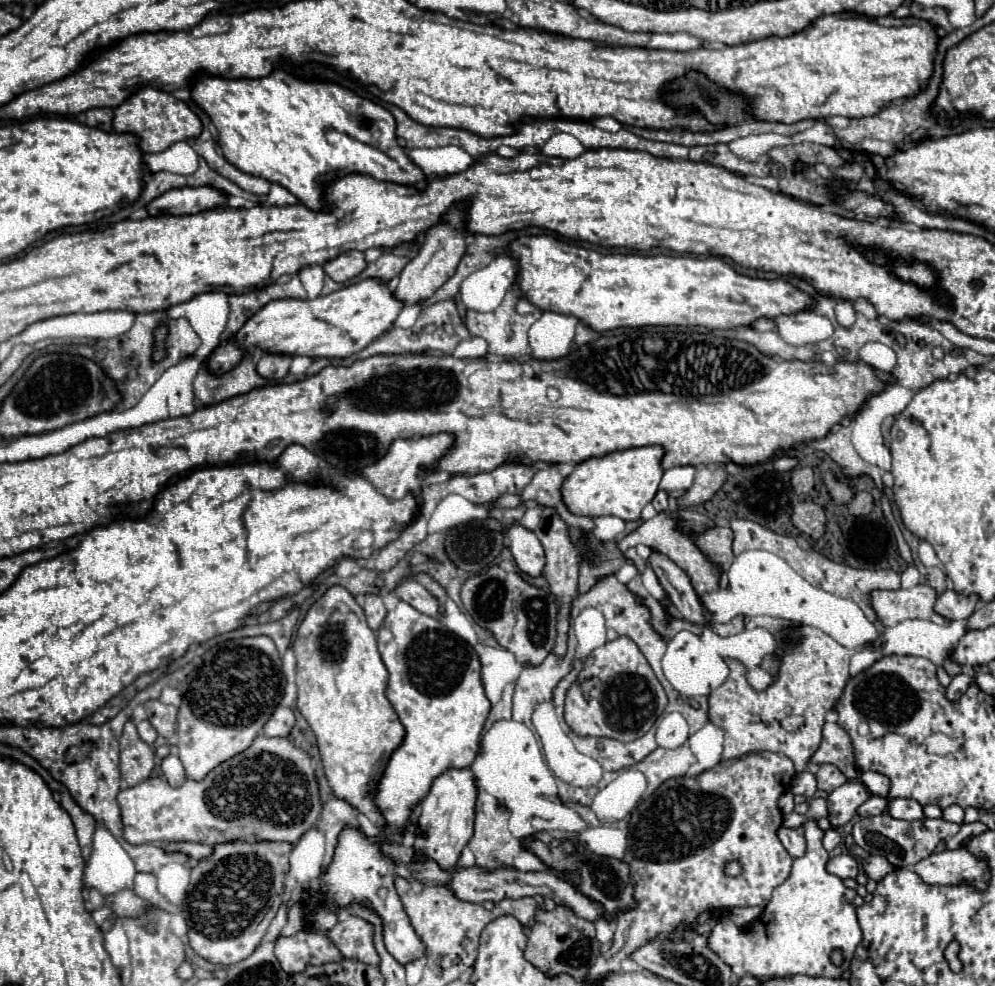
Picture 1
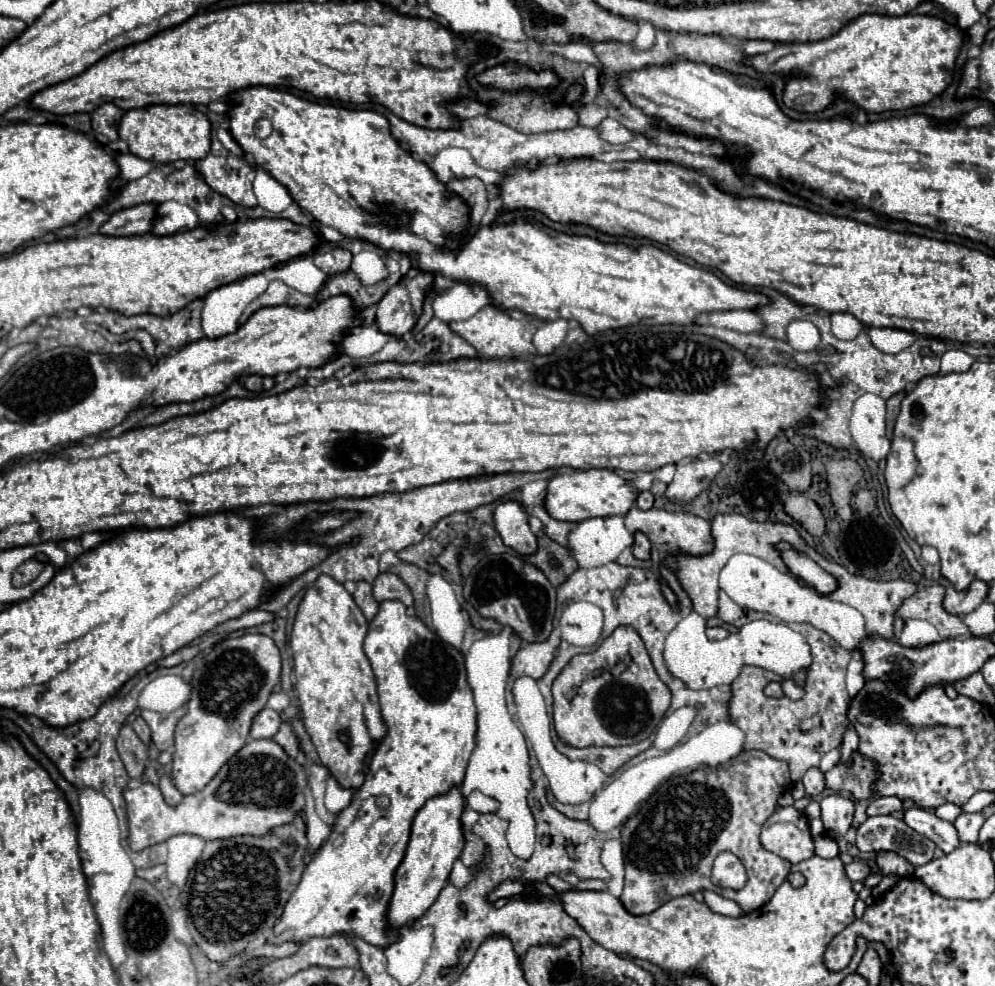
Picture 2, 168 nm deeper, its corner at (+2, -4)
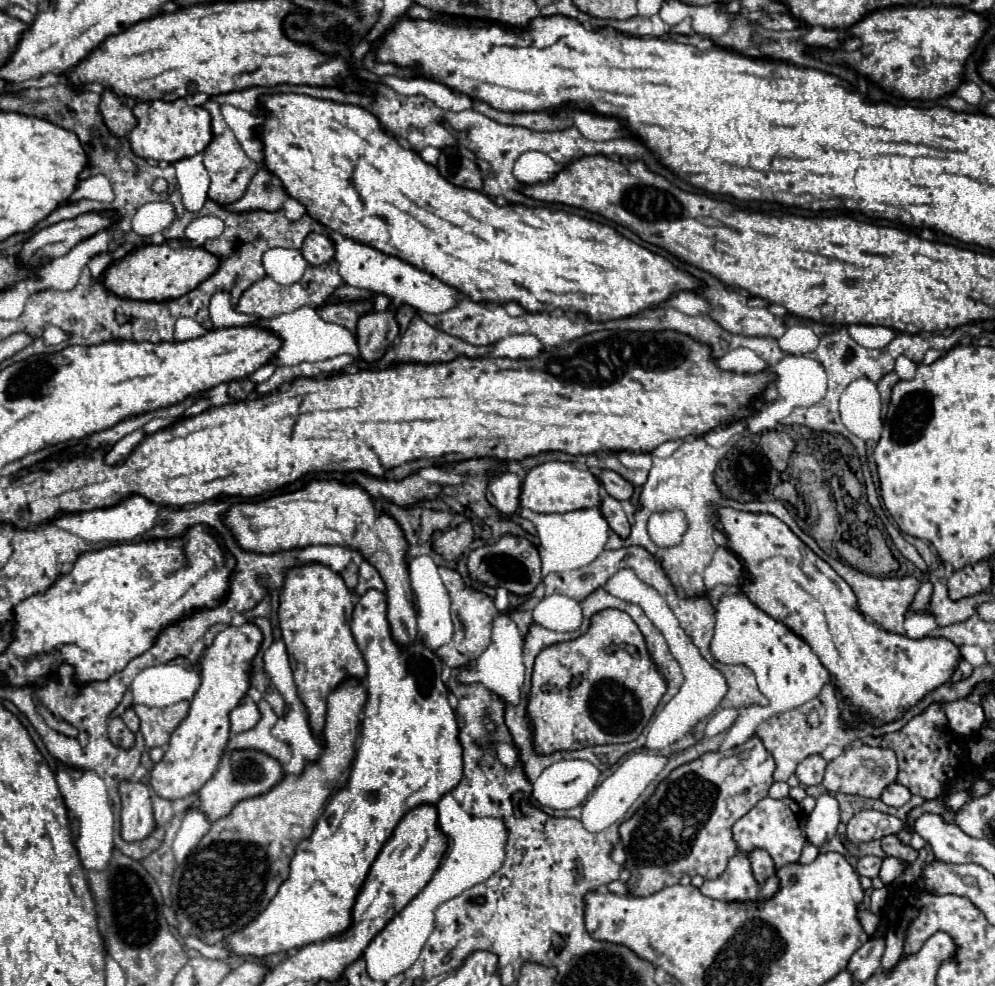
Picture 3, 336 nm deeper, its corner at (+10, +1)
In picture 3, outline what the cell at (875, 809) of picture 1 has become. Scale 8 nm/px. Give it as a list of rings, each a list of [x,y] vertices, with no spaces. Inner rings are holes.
[[[890,784],[884,792],[882,792],[882,796],[880,796],[880,800],[886,804],[886,806],[894,806],[894,808],[900,808],[902,804],[906,804],[908,800],[910,800],[910,792],[908,792],[908,788],[904,788],[902,784]]]

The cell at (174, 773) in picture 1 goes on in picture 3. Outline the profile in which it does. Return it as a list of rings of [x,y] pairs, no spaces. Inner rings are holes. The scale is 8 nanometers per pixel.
[[[152,790],[152,804],[154,804],[154,818],[156,818],[156,824],[158,826],[164,826],[166,822],[172,820],[174,812],[172,812],[172,802],[158,796],[154,790]]]

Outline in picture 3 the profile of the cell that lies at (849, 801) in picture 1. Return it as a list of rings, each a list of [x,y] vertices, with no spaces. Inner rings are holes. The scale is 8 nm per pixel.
[[[828,792],[820,794],[816,798],[816,808],[808,816],[808,824],[806,824],[808,842],[822,846],[836,834],[838,822],[840,822],[838,800],[834,798],[834,794],[828,794]]]

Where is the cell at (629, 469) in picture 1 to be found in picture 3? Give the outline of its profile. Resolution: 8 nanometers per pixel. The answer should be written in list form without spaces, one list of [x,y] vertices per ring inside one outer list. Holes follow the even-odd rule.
[[[546,462],[528,470],[522,484],[520,504],[534,512],[572,512],[584,508],[598,508],[602,504],[600,496],[602,484],[590,470],[580,470],[568,462]]]

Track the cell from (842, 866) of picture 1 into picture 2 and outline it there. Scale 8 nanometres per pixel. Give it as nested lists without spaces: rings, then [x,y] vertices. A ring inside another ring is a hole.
[[[854,861],[854,863],[846,865],[846,873],[852,881],[864,881],[870,875],[870,867],[864,861]]]

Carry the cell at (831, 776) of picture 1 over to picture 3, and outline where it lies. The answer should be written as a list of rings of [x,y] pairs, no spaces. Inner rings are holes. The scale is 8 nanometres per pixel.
[[[854,746],[846,748],[838,758],[828,762],[822,786],[828,792],[856,794],[864,798],[880,798],[880,792],[896,780],[898,764],[896,754],[890,748],[872,748],[872,746]]]

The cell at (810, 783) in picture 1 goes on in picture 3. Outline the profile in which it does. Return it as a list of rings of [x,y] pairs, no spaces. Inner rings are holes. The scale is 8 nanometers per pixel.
[[[818,754],[808,756],[798,764],[796,778],[800,780],[802,786],[818,786],[824,778],[824,768],[826,768],[826,760],[822,756]]]

